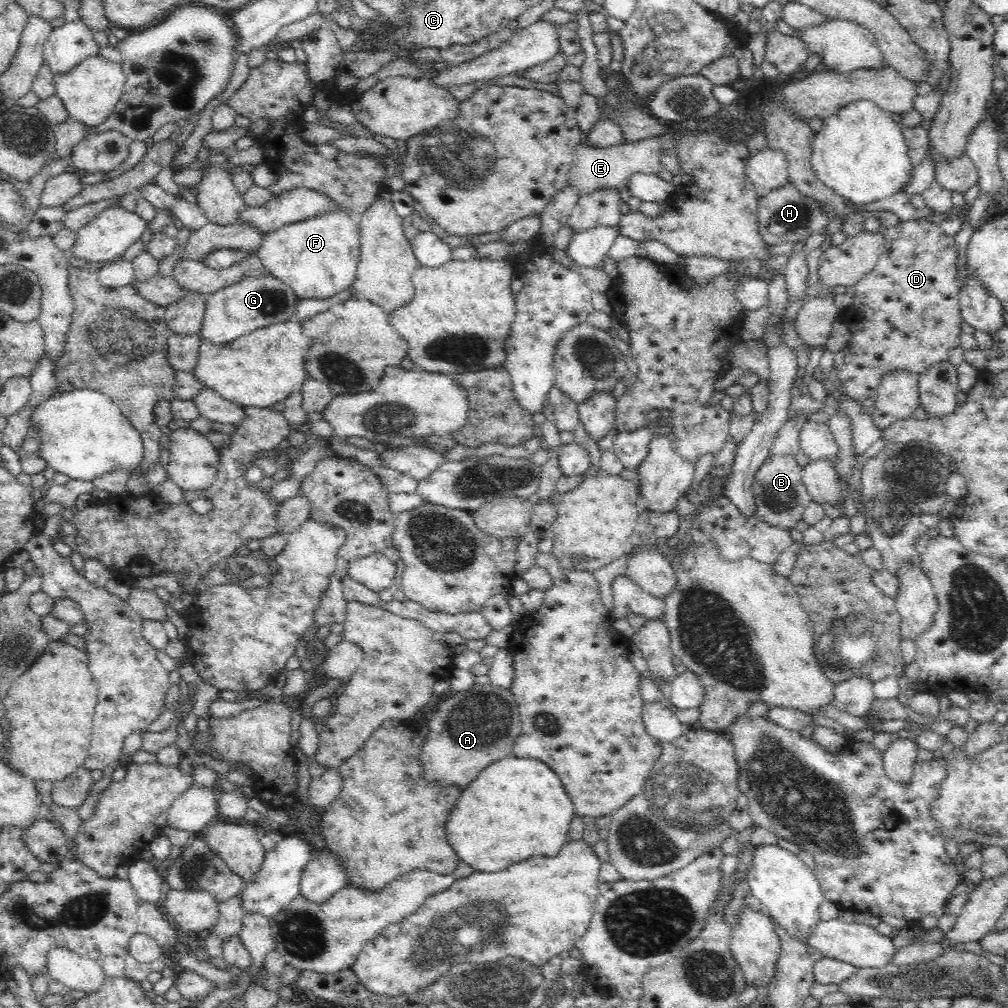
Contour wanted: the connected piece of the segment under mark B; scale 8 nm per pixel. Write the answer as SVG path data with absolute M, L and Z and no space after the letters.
M772 455L764 462L764 465L757 471L752 484L757 514L778 529L794 529L798 520L803 517L805 508L813 500L807 488L802 482L803 467L798 465L795 456Z

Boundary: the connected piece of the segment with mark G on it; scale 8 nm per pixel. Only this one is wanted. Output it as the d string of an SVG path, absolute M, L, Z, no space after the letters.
M269 271L264 276L244 276L242 280L208 294L202 328L198 335L212 344L226 344L271 324L287 320L300 322L295 315L300 300L289 286Z

